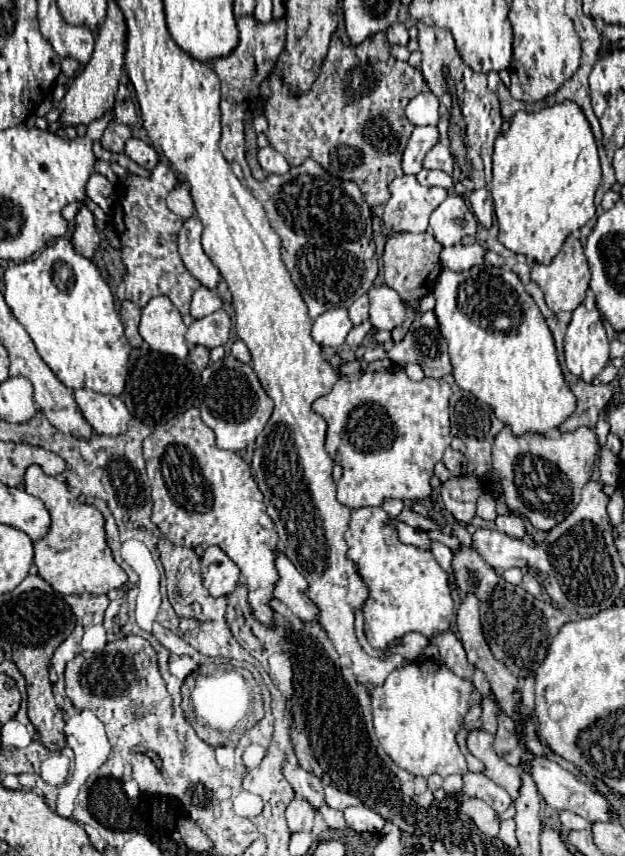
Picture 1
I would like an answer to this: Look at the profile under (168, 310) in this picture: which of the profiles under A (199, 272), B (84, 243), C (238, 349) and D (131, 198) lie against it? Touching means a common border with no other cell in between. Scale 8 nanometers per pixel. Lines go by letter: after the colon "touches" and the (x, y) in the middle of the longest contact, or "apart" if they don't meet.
A: apart
B: apart
C: apart
D: touches (170, 301)

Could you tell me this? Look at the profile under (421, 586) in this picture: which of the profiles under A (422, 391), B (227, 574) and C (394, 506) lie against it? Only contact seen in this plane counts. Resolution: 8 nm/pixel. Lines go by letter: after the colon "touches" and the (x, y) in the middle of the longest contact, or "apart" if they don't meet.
A: touches (365, 506)
B: apart
C: touches (388, 514)

